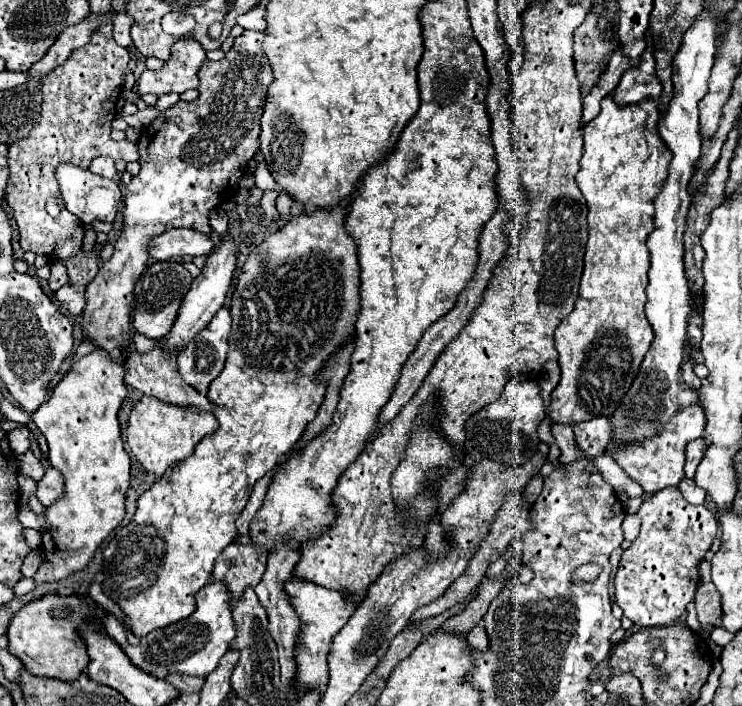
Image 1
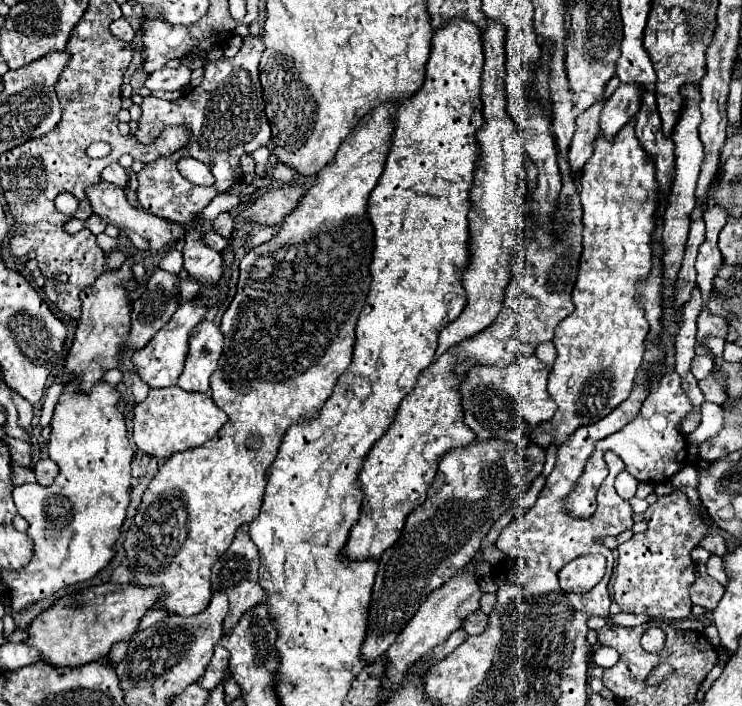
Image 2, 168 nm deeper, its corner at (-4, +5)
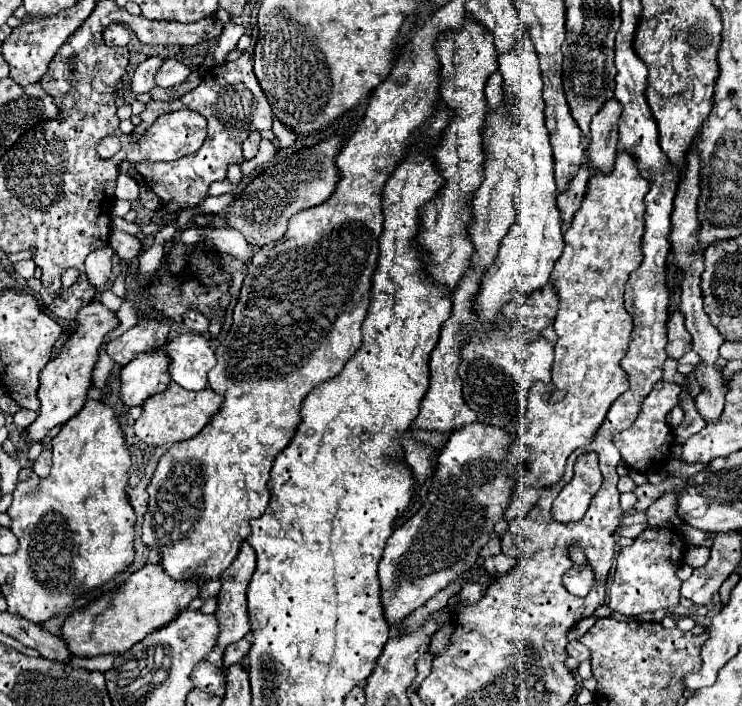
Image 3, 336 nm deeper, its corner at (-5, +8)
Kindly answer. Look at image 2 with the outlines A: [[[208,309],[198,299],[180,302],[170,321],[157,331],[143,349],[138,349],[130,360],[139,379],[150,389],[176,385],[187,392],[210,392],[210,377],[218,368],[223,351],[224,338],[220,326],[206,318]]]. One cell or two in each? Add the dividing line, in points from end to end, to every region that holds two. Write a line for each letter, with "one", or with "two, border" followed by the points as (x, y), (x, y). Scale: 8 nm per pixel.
A: two, border (206, 318), (202, 319), (189, 332), (183, 368), (178, 375), (176, 383)

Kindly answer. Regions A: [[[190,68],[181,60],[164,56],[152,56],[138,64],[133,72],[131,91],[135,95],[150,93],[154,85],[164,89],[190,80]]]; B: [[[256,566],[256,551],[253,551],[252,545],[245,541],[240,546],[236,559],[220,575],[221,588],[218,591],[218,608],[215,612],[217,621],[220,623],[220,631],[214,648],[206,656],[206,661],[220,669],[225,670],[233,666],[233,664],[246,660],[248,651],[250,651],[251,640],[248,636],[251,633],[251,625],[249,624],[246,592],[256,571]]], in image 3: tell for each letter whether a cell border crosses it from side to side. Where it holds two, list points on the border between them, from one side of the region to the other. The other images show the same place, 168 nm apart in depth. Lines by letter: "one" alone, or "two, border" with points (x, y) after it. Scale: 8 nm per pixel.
A: two, border (167, 58), (155, 72), (155, 84)
B: two, border (247, 637), (245, 636), (232, 642), (224, 650), (221, 656), (223, 668)

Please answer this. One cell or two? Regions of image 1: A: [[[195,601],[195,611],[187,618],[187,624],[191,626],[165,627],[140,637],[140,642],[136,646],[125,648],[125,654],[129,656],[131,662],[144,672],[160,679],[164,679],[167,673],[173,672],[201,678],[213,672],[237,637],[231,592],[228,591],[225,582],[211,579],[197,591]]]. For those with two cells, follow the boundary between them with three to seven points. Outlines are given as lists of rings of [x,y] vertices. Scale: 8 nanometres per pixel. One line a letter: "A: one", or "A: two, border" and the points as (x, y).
A: one

